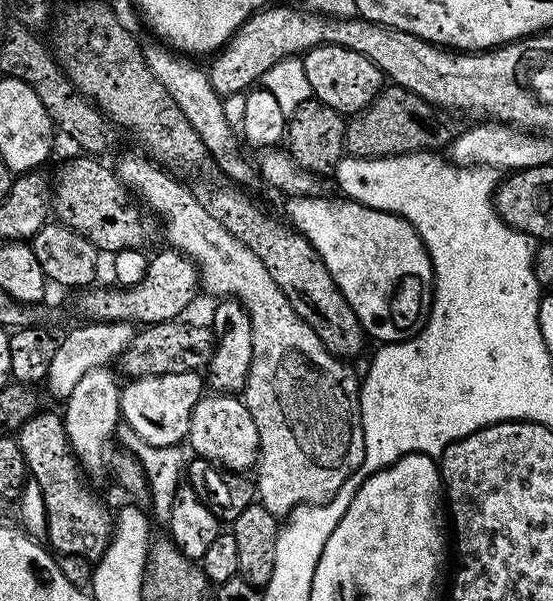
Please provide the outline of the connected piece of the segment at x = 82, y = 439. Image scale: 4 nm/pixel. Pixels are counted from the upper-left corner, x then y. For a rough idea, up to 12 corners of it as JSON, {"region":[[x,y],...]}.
{"region":[[87,371],[61,418],[88,476],[106,472],[121,421],[121,385]]}

